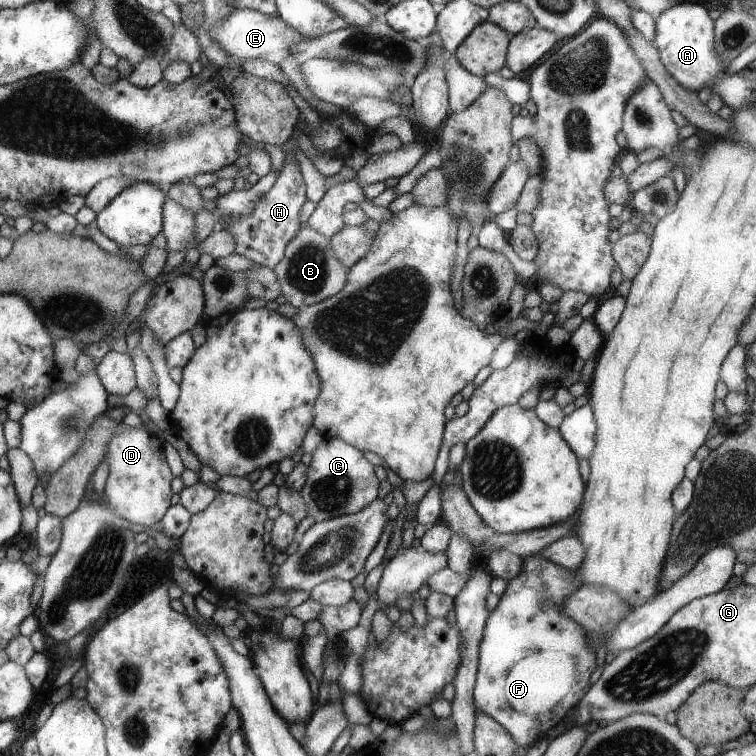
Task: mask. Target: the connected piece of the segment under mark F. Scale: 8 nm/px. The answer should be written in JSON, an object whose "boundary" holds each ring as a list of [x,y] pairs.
{"boundary":[[[534,554],[534,556],[524,559],[523,563],[524,566],[522,566],[520,574],[516,574],[512,580],[507,582],[507,587],[498,605],[490,612],[487,618],[483,639],[482,642],[480,642],[478,672],[476,673],[476,682],[474,685],[474,704],[477,712],[488,714],[490,718],[496,719],[496,722],[504,726],[519,747],[530,747],[546,737],[546,732],[562,722],[568,712],[582,700],[584,694],[591,688],[590,676],[597,666],[594,650],[592,650],[590,646],[586,648],[586,638],[582,636],[580,624],[576,622],[575,619],[568,618],[568,616],[564,614],[564,610],[562,610],[562,602],[581,587],[581,585],[576,582],[576,578],[574,578],[574,571],[568,570],[568,568],[564,568],[564,566],[558,566],[556,562],[550,562],[550,560],[542,558],[540,554]]]}

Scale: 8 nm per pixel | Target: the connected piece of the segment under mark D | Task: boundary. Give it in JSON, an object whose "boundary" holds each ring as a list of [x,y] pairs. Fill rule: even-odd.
{"boundary":[[[134,427],[126,428],[122,434],[116,434],[109,441],[106,454],[109,474],[102,490],[108,508],[129,522],[150,528],[164,518],[164,514],[170,509],[172,496],[170,482],[174,476],[166,464],[162,442],[146,430]]]}

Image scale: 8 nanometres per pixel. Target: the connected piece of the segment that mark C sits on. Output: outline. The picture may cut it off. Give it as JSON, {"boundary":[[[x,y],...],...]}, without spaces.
{"boundary":[[[340,438],[322,440],[312,453],[312,461],[307,468],[305,488],[299,493],[308,506],[308,516],[316,522],[360,512],[378,498],[380,482],[374,476],[374,465],[364,457],[364,451]]]}

